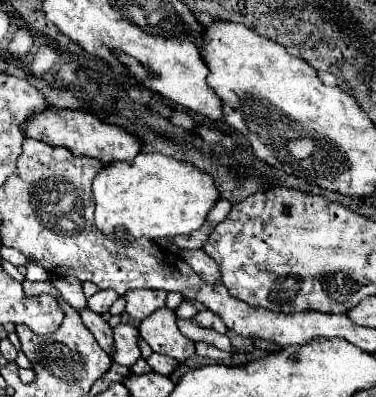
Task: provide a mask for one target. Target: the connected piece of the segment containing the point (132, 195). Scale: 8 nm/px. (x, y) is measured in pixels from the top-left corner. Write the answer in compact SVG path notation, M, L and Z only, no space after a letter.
M138 154L134 162L114 162L108 164L92 184L94 190L94 202L96 202L96 226L106 234L112 236L118 228L124 228L124 232L132 238L164 238L164 236L178 236L178 234L192 234L198 230L210 212L210 208L218 202L220 192L214 184L214 178L208 172L198 170L190 162L182 162L164 154Z

